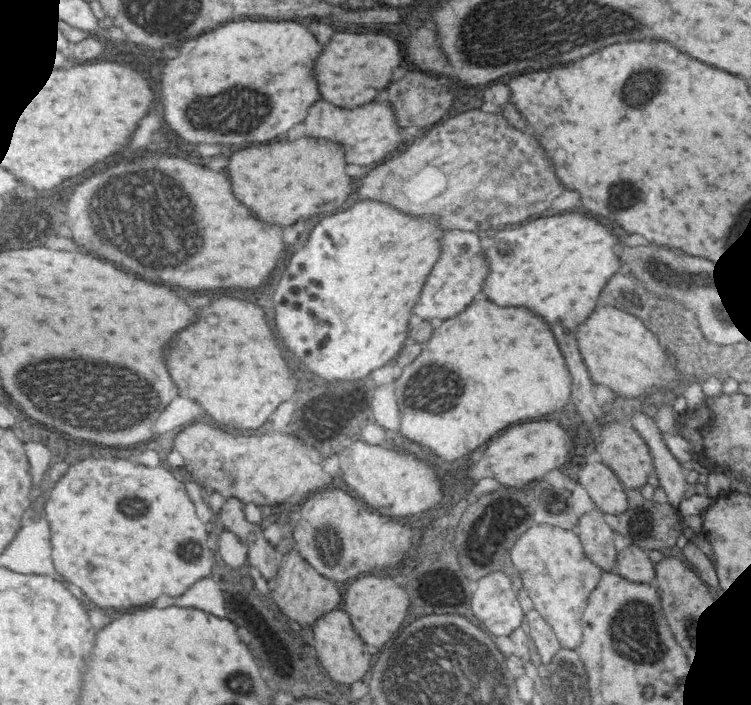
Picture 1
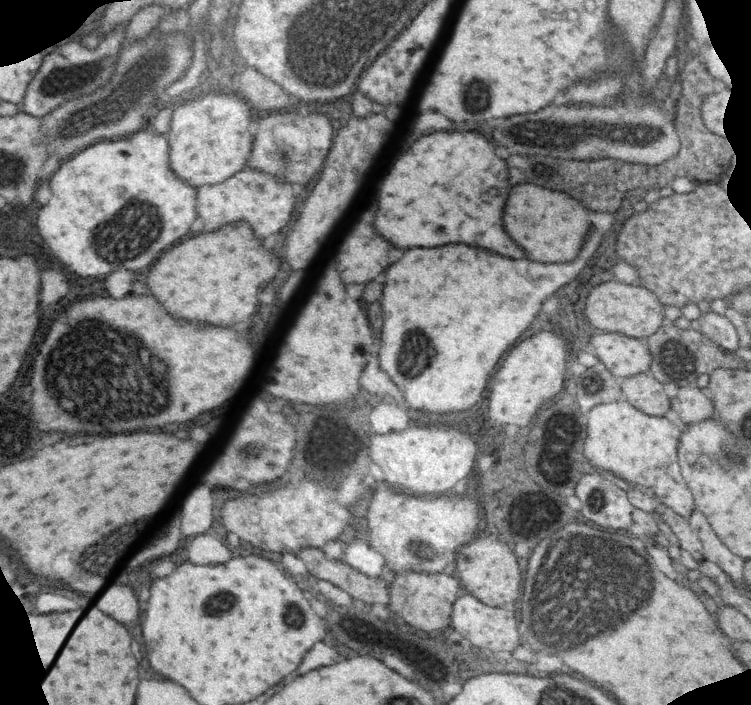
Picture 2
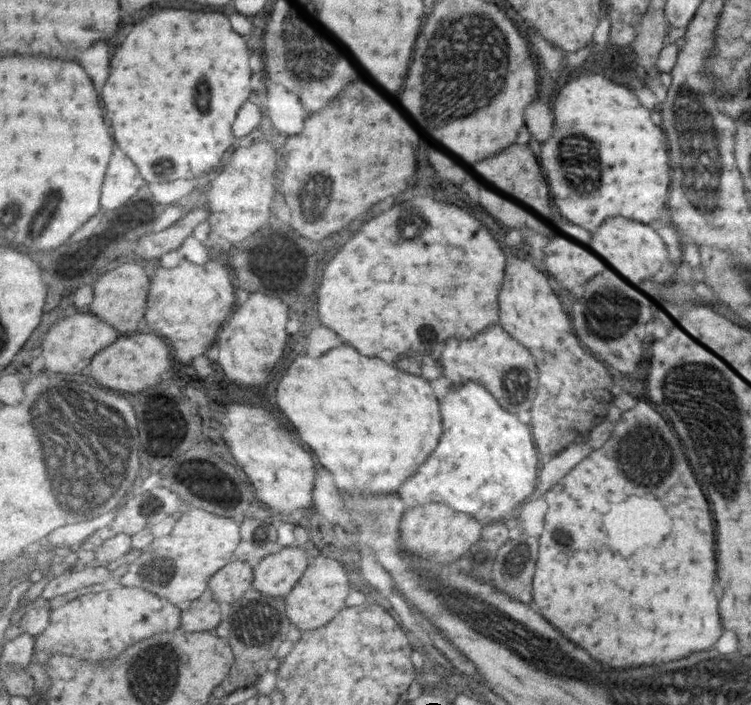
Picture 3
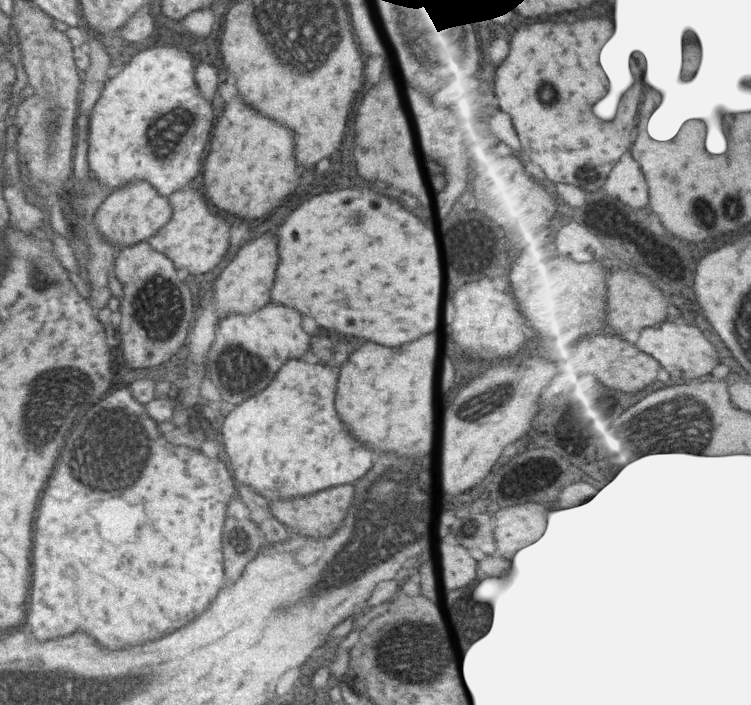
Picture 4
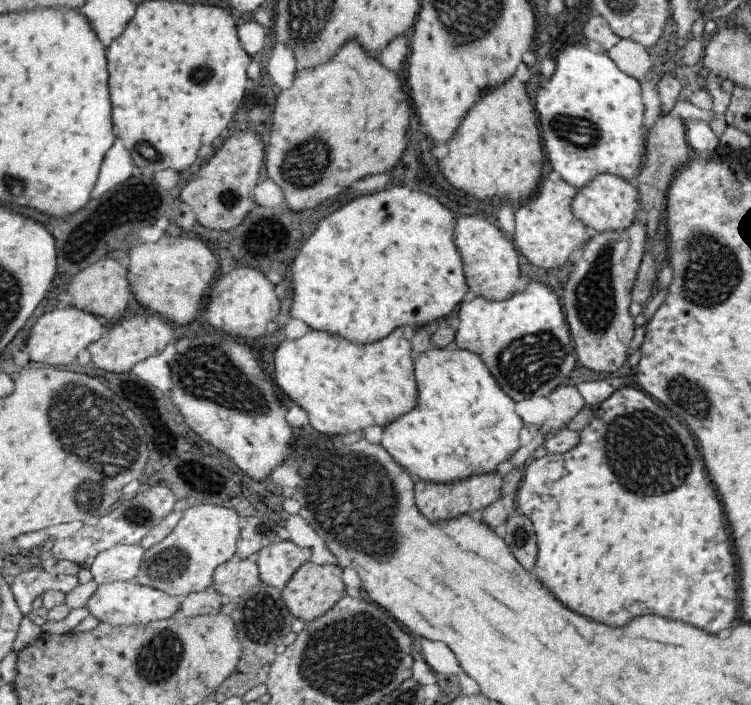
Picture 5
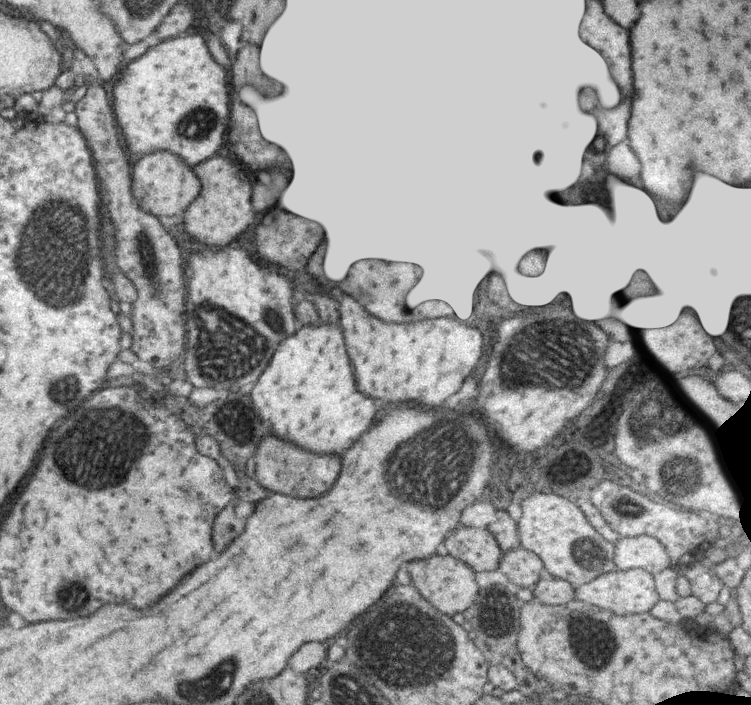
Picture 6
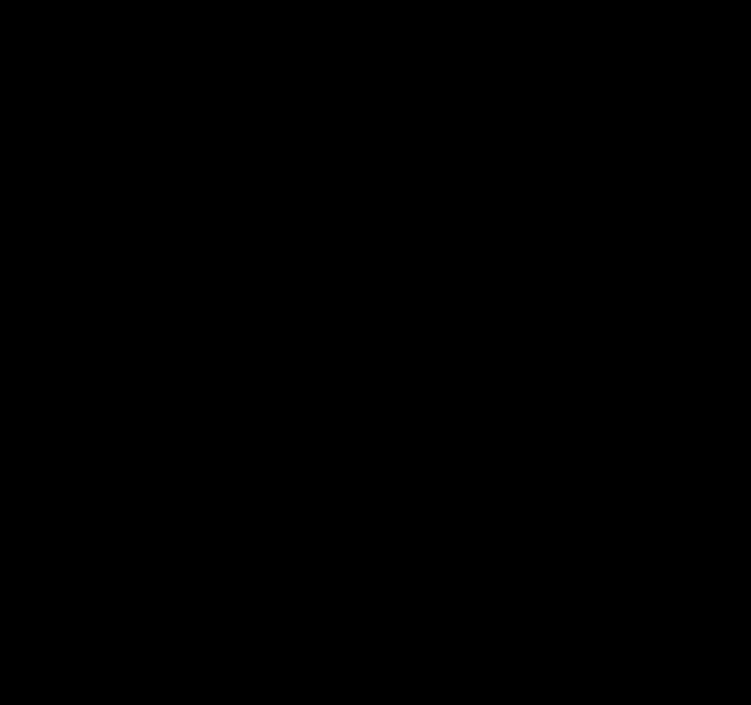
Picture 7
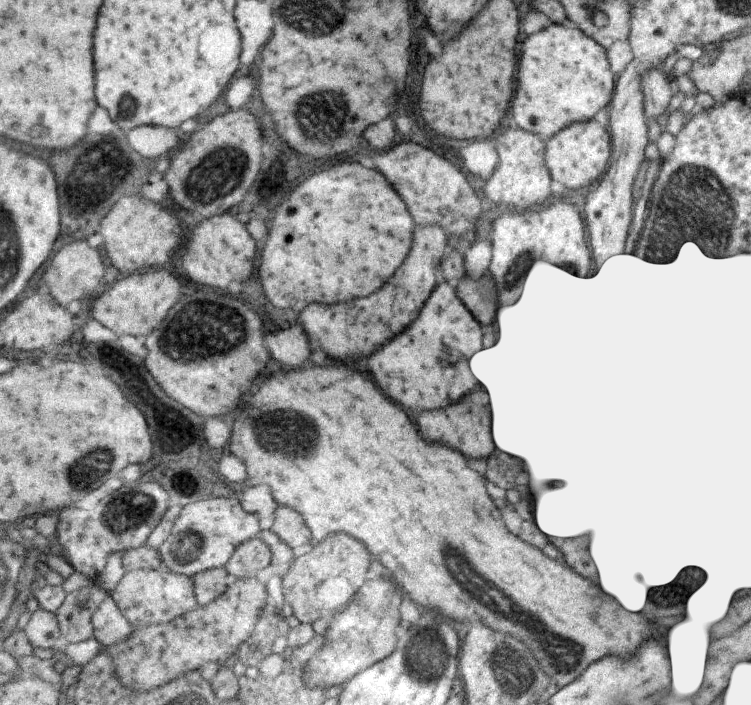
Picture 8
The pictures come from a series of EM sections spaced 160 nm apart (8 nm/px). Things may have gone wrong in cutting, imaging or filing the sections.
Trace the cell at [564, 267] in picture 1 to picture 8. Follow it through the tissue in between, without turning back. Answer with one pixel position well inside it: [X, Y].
[441, 360]

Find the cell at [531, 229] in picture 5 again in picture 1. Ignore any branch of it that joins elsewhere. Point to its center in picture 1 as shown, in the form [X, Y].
[369, 133]

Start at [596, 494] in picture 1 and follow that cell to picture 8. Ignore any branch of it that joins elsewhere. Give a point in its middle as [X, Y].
[292, 527]

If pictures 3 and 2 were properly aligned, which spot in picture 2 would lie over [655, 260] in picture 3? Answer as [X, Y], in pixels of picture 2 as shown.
[185, 134]

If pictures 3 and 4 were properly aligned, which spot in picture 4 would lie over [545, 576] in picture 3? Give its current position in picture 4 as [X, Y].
[214, 575]

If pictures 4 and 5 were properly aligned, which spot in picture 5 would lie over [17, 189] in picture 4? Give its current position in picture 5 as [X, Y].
[735, 196]

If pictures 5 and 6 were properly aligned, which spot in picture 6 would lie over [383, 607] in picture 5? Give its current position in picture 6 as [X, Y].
[374, 603]

